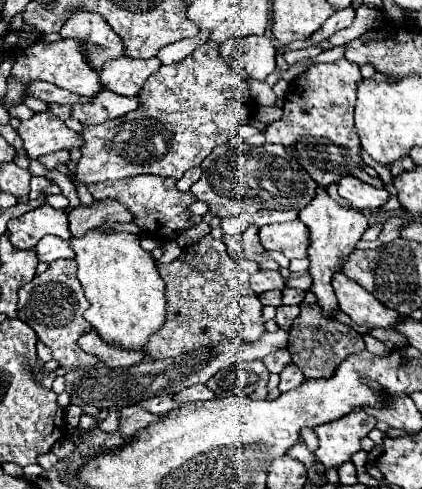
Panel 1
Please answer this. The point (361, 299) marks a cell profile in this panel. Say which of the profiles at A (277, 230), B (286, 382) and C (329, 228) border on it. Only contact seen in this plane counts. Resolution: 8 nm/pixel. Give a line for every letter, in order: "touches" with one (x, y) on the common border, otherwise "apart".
A: apart
B: apart
C: touches (333, 289)

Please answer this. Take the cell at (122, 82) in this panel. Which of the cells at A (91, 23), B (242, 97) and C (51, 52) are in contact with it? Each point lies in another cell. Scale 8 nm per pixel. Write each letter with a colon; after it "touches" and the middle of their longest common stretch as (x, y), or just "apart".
A: touches (112, 60)
B: touches (147, 79)
C: touches (99, 80)

